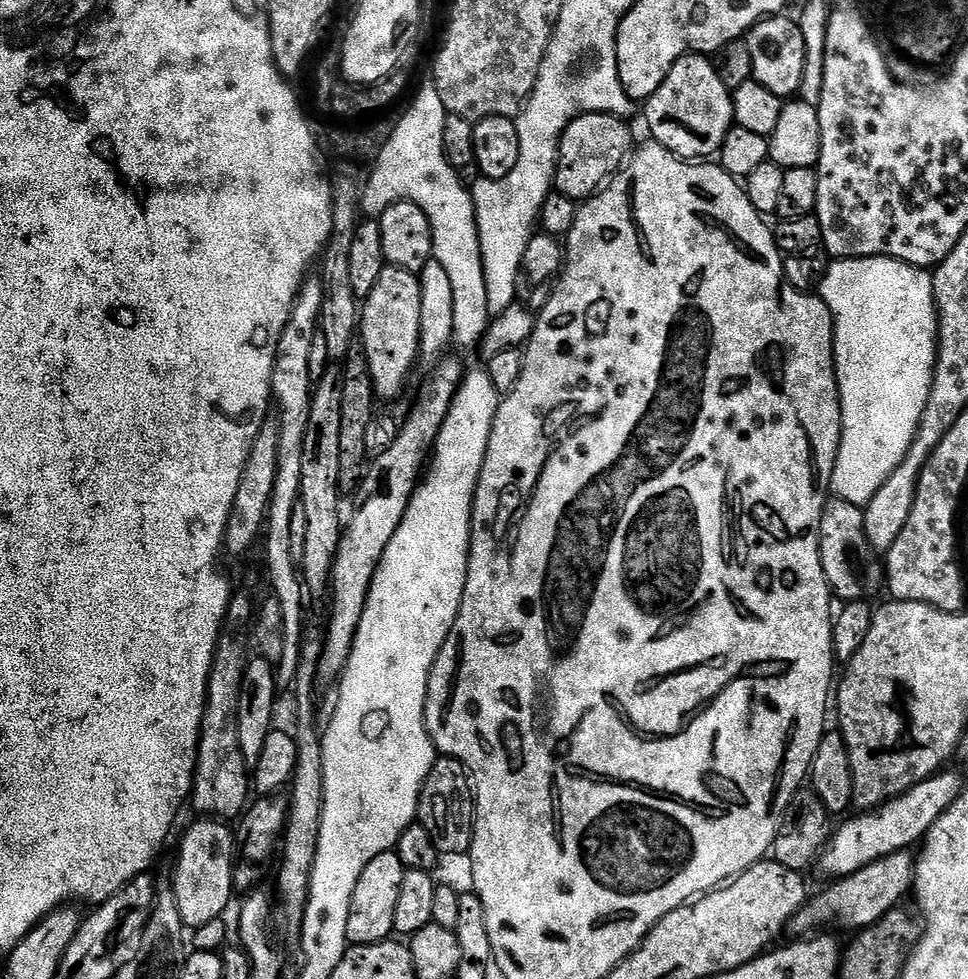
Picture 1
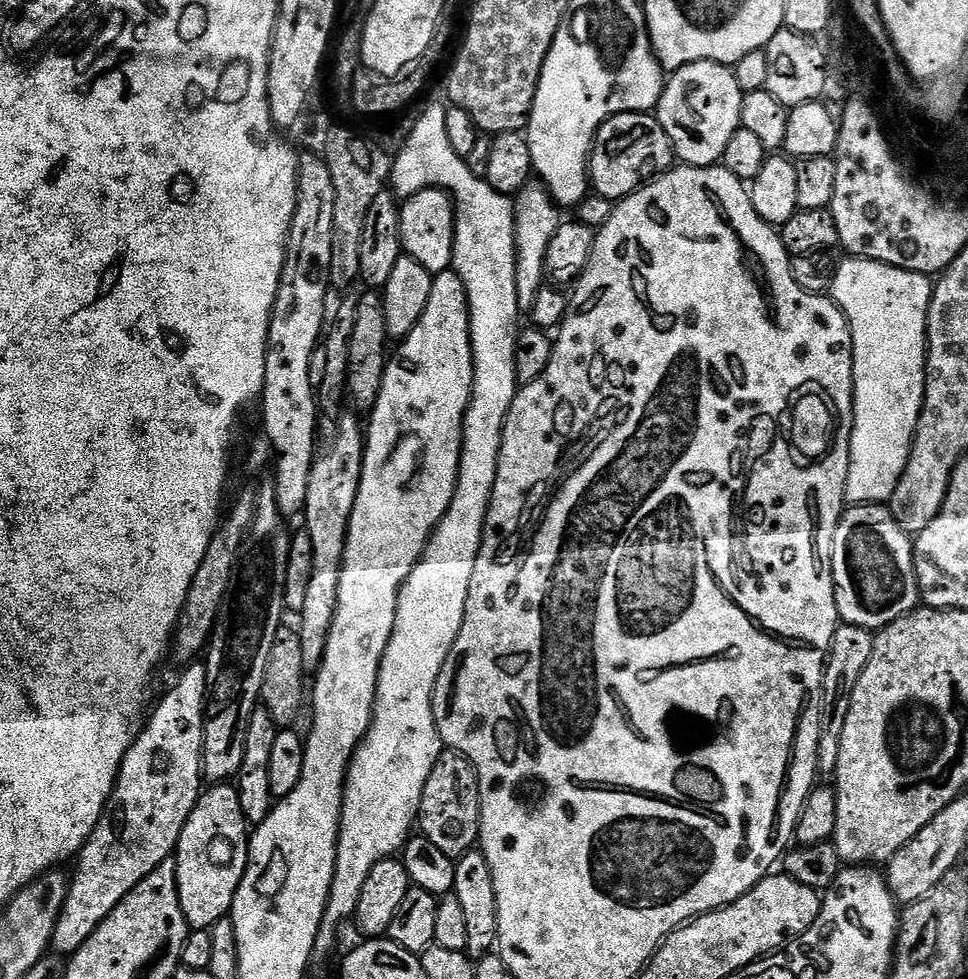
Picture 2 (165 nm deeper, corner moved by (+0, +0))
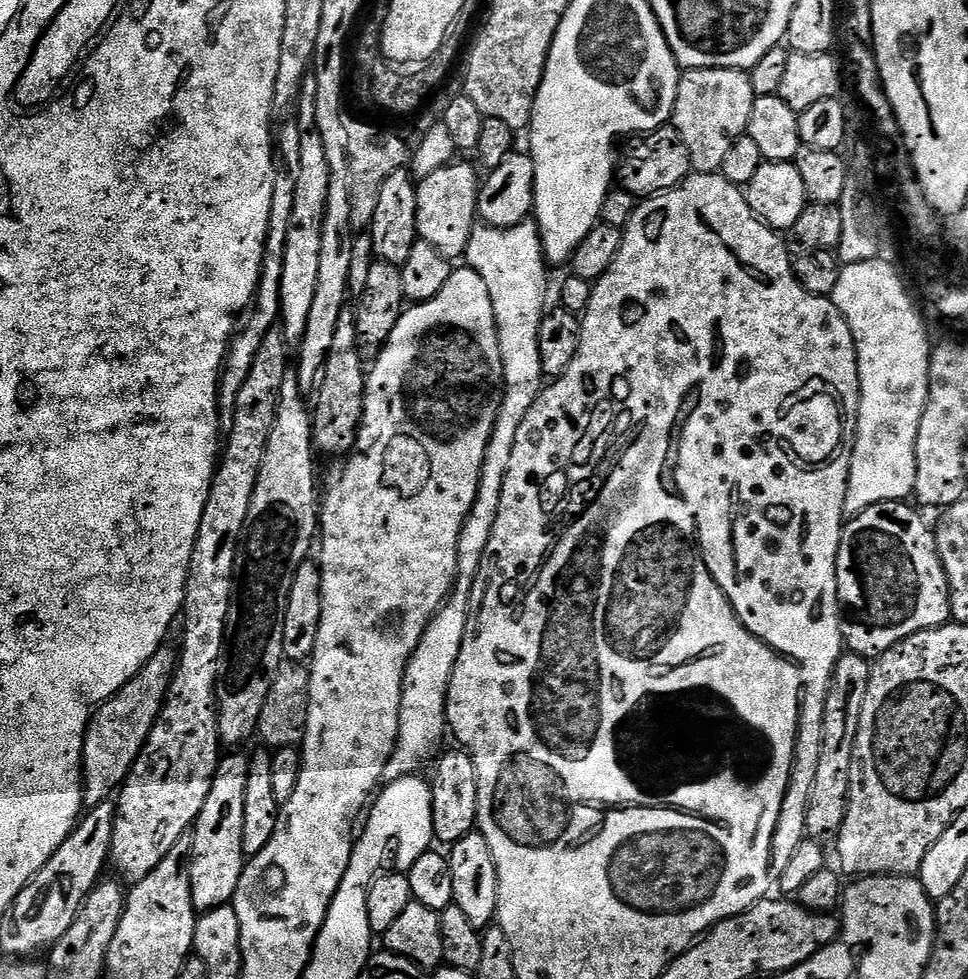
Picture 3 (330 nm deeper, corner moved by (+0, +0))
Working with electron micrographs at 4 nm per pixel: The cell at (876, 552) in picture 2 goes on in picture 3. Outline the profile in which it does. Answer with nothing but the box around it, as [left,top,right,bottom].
[836,500,952,658]

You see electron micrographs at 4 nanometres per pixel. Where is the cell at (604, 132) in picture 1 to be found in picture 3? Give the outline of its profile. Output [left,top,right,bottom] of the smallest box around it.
[618,126,692,198]

